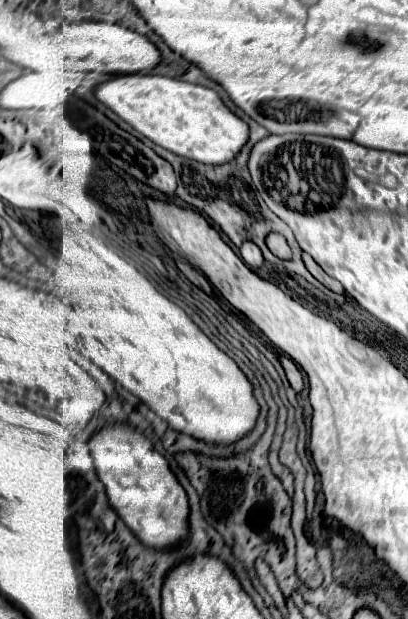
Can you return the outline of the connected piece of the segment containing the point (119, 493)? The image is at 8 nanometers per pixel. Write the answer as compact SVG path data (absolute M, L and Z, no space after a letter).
M107 426L101 432L97 432L89 440L91 456L99 474L99 480L105 484L107 498L119 518L127 524L127 528L145 542L151 550L171 550L177 548L189 534L189 502L185 488L179 484L175 474L171 474L169 462L155 450L151 440L147 440L141 432L135 432L131 426Z

